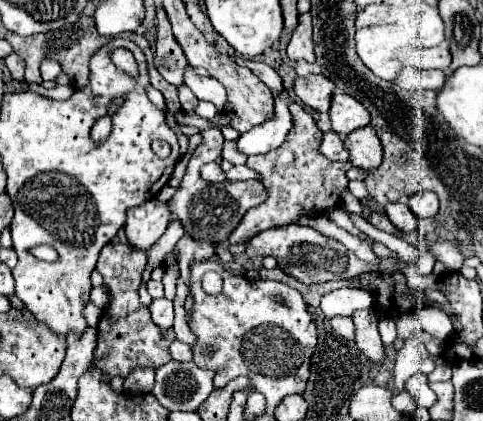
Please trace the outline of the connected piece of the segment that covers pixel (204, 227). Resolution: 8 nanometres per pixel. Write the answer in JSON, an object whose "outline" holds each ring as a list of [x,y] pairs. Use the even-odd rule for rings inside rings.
{"outline":[[[216,127],[204,129],[202,135],[204,135],[204,141],[194,151],[194,155],[188,163],[186,177],[182,179],[182,185],[170,203],[172,203],[172,213],[182,221],[182,225],[190,237],[194,237],[196,241],[208,241],[210,245],[216,245],[216,243],[226,243],[228,235],[240,223],[244,213],[250,207],[264,203],[268,195],[260,181],[230,181],[230,187],[226,187],[226,181],[216,183],[216,185],[206,183],[200,177],[200,167],[202,167],[202,163],[216,161],[221,156],[224,141],[222,141],[222,131]]]}

